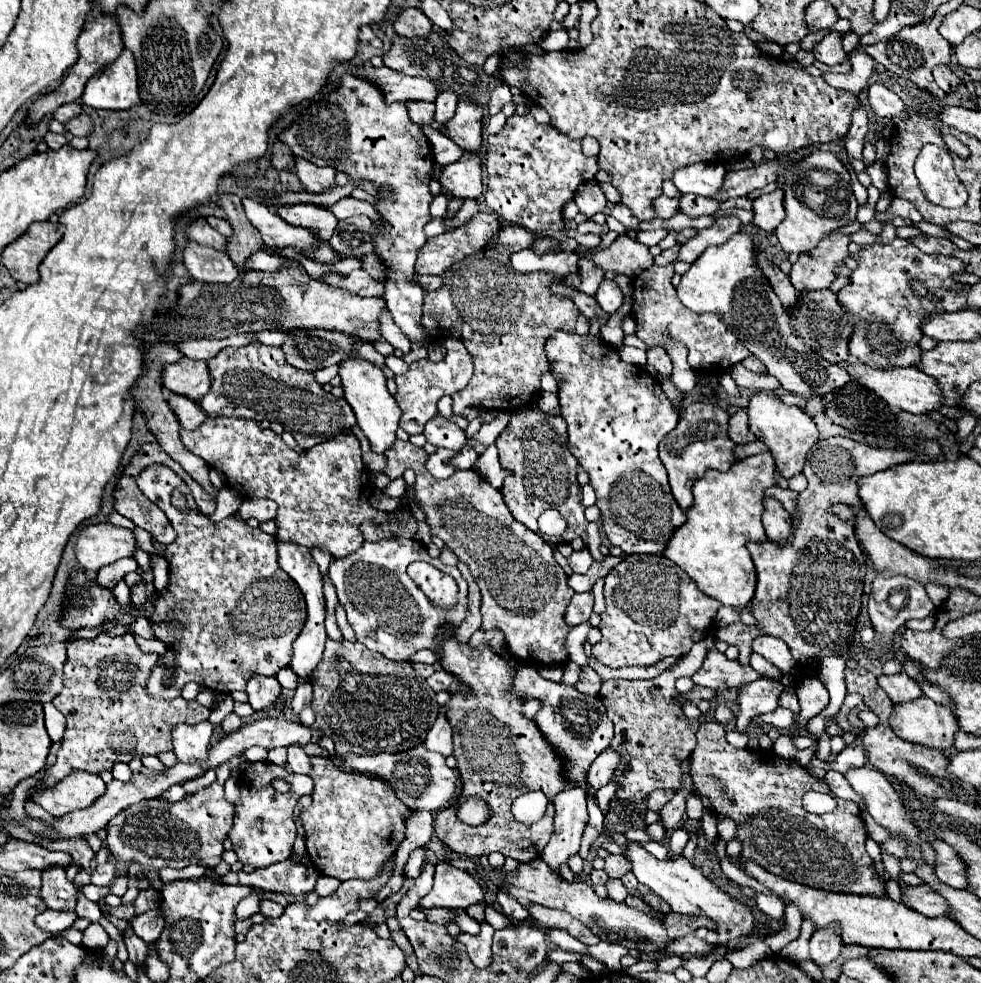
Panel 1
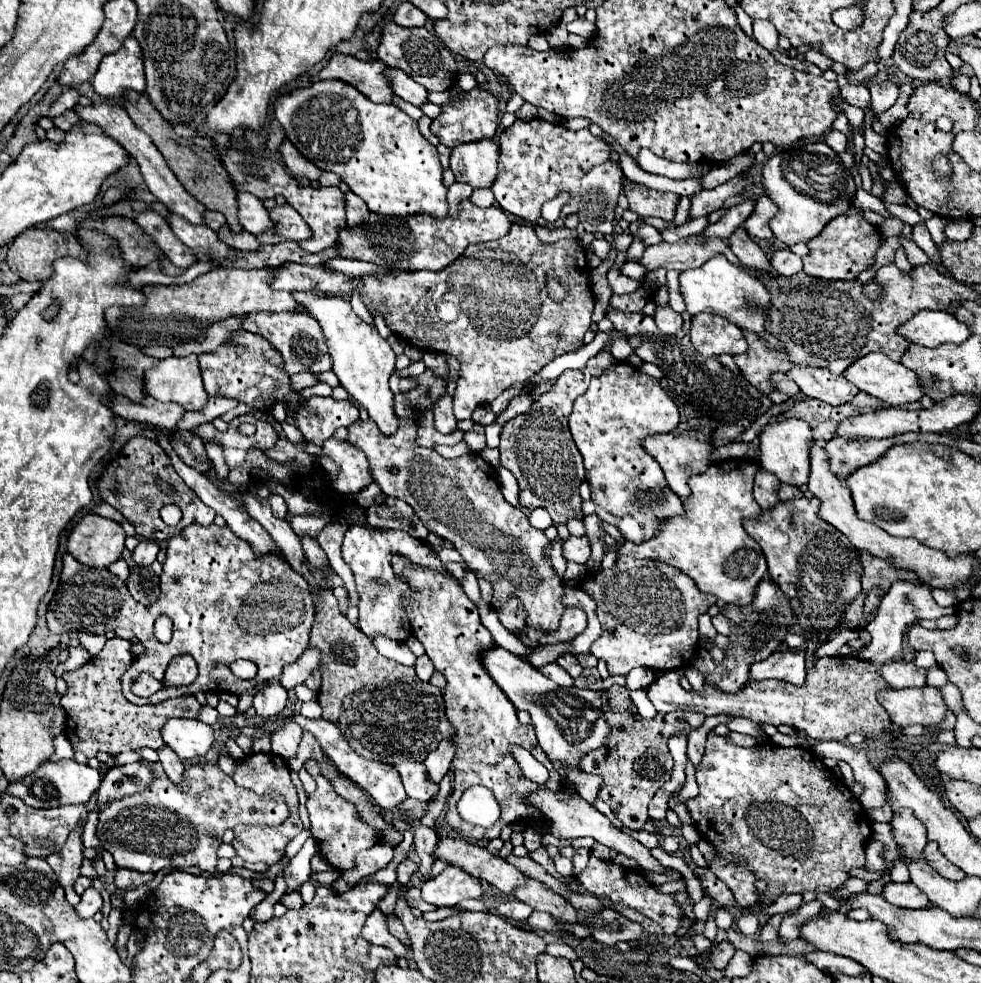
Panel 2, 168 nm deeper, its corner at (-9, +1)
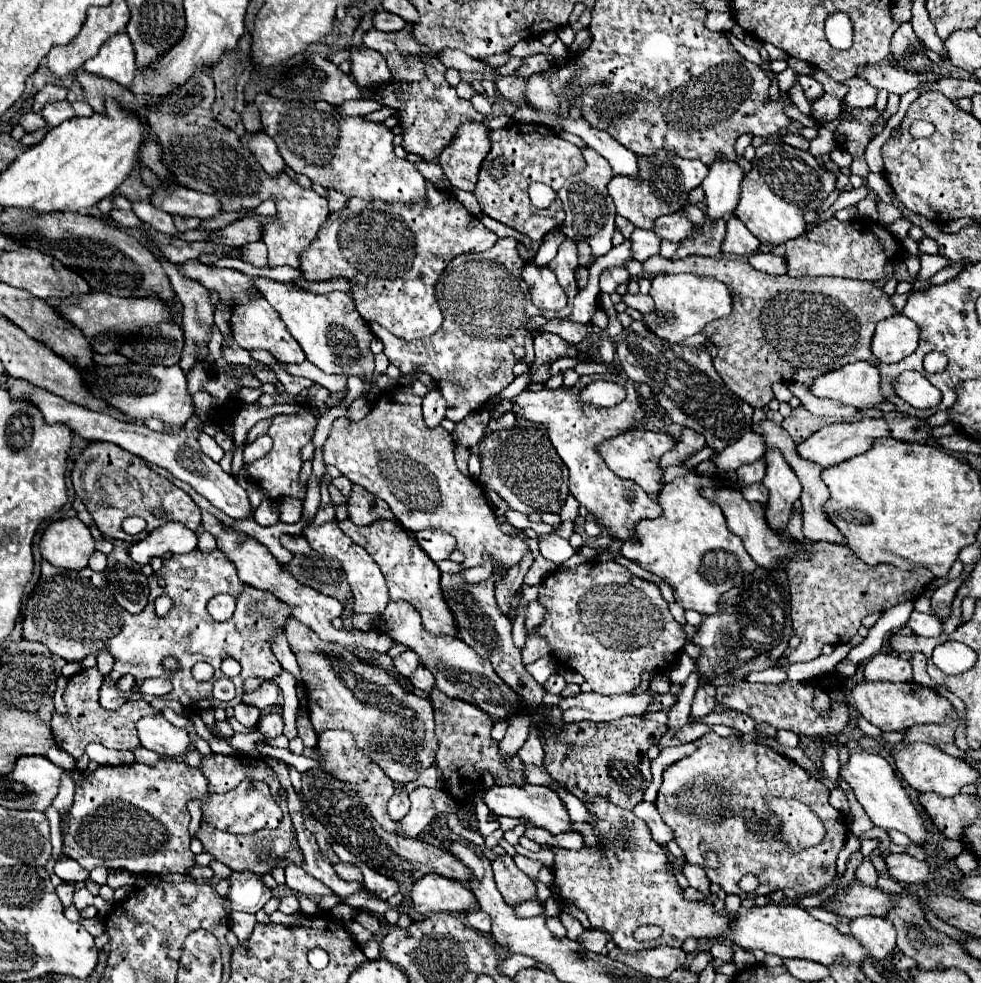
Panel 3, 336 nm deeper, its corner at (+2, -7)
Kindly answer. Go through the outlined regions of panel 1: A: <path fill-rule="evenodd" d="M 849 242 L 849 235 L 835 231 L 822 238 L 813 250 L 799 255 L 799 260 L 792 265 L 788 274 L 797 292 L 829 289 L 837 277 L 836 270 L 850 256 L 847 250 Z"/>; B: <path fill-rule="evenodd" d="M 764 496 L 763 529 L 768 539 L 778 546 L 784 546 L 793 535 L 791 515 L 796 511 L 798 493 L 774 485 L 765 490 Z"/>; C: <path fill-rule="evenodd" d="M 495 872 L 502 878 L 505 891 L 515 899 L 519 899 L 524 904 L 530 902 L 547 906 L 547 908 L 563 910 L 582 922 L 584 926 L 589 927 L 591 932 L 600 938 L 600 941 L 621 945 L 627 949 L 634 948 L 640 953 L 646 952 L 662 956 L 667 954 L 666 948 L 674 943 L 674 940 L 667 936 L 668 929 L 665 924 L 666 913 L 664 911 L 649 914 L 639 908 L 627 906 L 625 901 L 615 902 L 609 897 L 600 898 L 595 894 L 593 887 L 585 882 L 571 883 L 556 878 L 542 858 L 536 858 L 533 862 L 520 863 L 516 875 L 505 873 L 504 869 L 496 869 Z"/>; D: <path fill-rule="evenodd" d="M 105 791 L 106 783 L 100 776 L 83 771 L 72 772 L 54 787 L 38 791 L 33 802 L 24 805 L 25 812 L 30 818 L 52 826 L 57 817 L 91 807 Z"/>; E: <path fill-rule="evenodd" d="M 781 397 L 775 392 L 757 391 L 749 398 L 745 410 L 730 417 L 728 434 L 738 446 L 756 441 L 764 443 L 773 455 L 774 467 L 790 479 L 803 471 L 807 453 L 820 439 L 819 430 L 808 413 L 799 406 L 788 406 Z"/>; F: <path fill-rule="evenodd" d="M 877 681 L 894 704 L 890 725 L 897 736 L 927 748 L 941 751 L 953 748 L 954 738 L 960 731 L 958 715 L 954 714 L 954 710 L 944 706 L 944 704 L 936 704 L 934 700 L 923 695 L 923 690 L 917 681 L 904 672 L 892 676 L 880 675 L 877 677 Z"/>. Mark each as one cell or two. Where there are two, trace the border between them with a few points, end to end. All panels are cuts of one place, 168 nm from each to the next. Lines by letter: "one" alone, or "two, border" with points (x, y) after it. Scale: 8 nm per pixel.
A: one
B: two, border (766, 497), (774, 497), (790, 515)
C: one
D: two, border (33, 802), (38, 803), (56, 817)
E: two, border (746, 410), (748, 428), (758, 440)
F: two, border (924, 695), (909, 701), (894, 705)

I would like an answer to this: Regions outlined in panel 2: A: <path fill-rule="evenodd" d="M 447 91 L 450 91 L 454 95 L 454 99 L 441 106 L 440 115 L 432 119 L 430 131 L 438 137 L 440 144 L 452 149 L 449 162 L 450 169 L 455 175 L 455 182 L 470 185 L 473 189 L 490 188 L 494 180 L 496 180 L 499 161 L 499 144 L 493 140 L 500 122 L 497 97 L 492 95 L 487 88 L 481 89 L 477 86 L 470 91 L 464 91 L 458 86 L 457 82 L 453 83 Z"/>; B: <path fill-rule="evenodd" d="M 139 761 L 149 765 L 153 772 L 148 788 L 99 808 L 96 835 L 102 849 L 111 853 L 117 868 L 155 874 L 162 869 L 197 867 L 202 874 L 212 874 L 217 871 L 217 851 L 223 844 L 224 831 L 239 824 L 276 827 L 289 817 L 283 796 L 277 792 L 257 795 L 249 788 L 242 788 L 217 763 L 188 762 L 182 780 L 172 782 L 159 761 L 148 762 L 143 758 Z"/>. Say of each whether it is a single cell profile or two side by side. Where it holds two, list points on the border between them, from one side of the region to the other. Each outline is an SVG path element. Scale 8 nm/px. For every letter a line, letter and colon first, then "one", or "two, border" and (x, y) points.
A: two, border (492, 139), (485, 137), (478, 140), (470, 140), (468, 142), (461, 142), (451, 148)
B: one

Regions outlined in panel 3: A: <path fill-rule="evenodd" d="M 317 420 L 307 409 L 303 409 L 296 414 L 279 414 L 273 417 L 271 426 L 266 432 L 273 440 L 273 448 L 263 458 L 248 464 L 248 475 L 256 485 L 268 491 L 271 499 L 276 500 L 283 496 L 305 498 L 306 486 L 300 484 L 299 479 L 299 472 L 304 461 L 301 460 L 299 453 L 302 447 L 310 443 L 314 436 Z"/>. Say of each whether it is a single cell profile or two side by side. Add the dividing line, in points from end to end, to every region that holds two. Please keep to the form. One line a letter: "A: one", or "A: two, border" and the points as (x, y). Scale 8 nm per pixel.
A: one

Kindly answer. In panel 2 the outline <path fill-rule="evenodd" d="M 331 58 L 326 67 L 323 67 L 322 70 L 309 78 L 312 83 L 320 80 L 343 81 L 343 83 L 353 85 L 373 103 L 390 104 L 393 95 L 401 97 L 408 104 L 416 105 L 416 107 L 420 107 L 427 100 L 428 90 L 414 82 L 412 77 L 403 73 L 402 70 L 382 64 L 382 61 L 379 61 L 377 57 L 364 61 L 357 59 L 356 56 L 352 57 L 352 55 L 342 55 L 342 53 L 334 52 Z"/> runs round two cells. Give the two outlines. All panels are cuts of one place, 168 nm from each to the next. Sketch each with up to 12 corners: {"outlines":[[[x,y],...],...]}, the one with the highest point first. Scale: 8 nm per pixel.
{"outlines":[[[337,52],[309,78],[343,81],[373,103],[390,104],[386,64]],[[386,66],[393,95],[420,107],[428,90],[407,73]]]}

